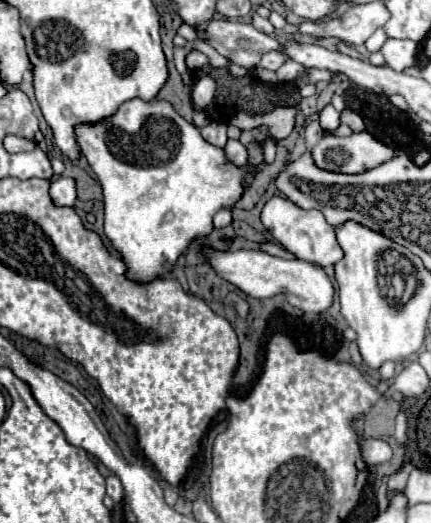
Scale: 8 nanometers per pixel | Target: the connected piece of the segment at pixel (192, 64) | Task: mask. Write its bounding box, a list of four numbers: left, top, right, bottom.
[187,51,209,71]

